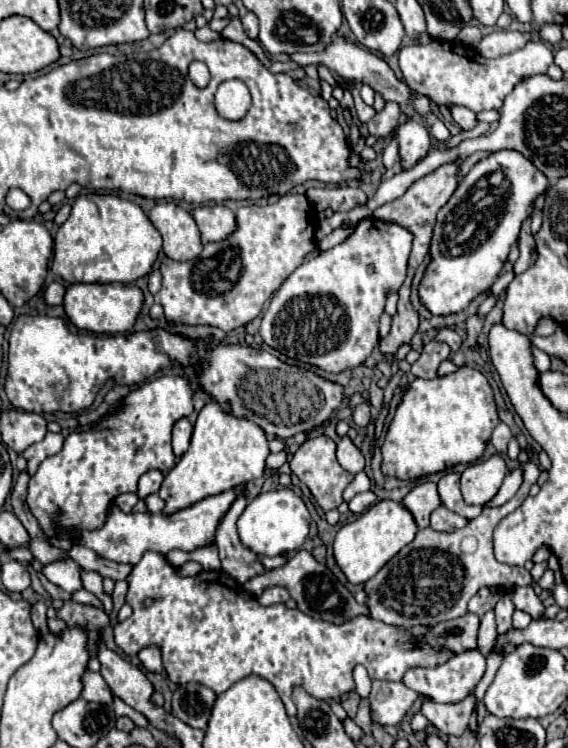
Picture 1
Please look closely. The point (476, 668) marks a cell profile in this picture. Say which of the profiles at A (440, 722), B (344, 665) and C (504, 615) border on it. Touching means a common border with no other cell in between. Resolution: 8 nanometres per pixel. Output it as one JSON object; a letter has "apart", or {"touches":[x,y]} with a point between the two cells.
{"A":{"touches":[448,702]},"B":{"touches":[424,666]},"C":"apart"}

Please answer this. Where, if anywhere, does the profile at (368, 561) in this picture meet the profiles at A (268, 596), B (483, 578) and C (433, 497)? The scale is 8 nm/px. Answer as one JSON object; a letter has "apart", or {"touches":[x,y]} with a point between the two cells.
{"A":"apart","B":{"touches":[394,556]},"C":{"touches":[411,513]}}

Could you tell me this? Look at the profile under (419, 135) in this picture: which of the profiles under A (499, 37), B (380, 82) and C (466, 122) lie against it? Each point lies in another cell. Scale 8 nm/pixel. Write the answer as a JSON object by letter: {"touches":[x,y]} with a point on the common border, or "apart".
{"A":"apart","B":{"touches":[427,127]},"C":"apart"}

